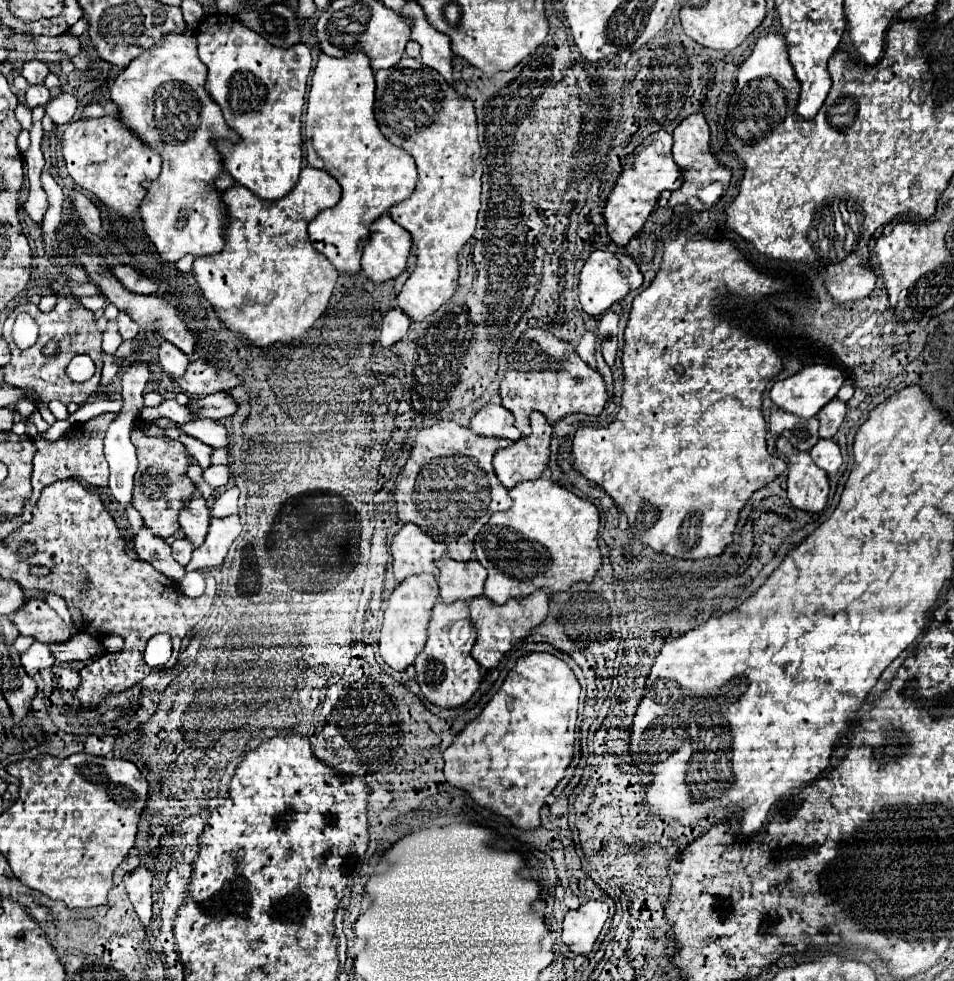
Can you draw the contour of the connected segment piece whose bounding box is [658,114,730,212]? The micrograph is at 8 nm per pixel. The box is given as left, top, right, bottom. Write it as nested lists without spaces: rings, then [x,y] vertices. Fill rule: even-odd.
[[[692,114],[692,116],[684,118],[680,122],[680,126],[676,126],[676,130],[674,130],[672,136],[674,136],[672,156],[674,156],[674,162],[682,170],[684,182],[682,182],[682,188],[678,188],[674,192],[668,192],[668,190],[662,192],[660,198],[658,198],[658,206],[662,206],[662,208],[674,208],[674,206],[684,204],[684,206],[688,206],[688,208],[692,208],[696,212],[702,212],[704,206],[698,202],[698,196],[696,196],[698,190],[704,188],[704,186],[708,186],[708,184],[712,184],[712,182],[716,182],[716,180],[724,182],[726,176],[730,176],[730,170],[724,168],[724,166],[720,166],[714,160],[714,156],[710,154],[710,150],[708,150],[708,146],[710,146],[710,132],[708,132],[708,122],[706,122],[706,118],[702,114]]]

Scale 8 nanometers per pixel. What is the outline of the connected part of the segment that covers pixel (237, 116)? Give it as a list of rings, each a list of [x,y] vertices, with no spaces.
[[[208,14],[208,18],[204,18],[198,28],[196,28],[196,40],[198,40],[198,56],[200,60],[208,66],[208,78],[206,78],[206,88],[208,88],[208,94],[216,100],[216,104],[222,108],[224,112],[224,118],[226,118],[226,124],[238,132],[238,136],[242,138],[240,144],[218,144],[222,156],[224,156],[224,168],[226,172],[242,186],[250,188],[256,196],[264,198],[264,200],[280,200],[284,198],[298,182],[298,176],[300,176],[300,168],[302,168],[302,108],[305,105],[305,98],[308,92],[308,80],[310,78],[310,72],[312,71],[312,56],[310,56],[310,50],[306,44],[294,44],[292,48],[276,48],[272,44],[268,44],[268,40],[264,40],[260,34],[252,32],[250,28],[242,26],[240,22],[236,22],[232,16],[226,16],[226,14]]]

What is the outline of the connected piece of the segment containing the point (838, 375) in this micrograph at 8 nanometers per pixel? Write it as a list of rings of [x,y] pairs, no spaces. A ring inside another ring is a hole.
[[[812,364],[812,366],[804,366],[800,372],[796,372],[790,378],[774,382],[774,386],[770,390],[770,398],[778,408],[782,408],[786,412],[810,418],[810,416],[816,416],[818,410],[836,396],[836,392],[844,384],[844,380],[846,378],[844,378],[844,372],[840,368],[824,366],[824,364]]]

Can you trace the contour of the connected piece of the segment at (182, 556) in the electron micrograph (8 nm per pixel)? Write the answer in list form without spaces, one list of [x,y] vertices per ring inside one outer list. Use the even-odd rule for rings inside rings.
[[[184,536],[184,538],[178,538],[174,544],[172,544],[172,556],[174,556],[174,560],[176,562],[180,562],[180,564],[188,564],[190,562],[190,556],[192,556],[192,542]]]

